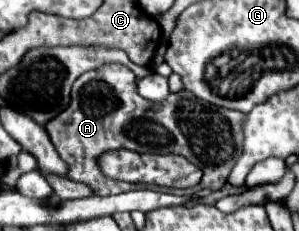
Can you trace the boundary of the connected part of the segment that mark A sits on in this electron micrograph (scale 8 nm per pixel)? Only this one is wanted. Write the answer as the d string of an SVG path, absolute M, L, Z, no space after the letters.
M104 65L100 69L80 75L72 87L70 105L46 123L48 135L68 165L68 179L88 185L94 195L118 195L132 189L148 189L144 183L120 183L104 177L96 165L96 157L112 149L152 151L152 153L178 153L198 165L204 175L192 189L170 189L176 195L192 195L200 189L218 191L224 187L236 159L244 151L244 113L232 109L212 107L188 91L180 91L178 107L172 115L164 117L164 105L152 105L136 91L136 75L124 65Z

